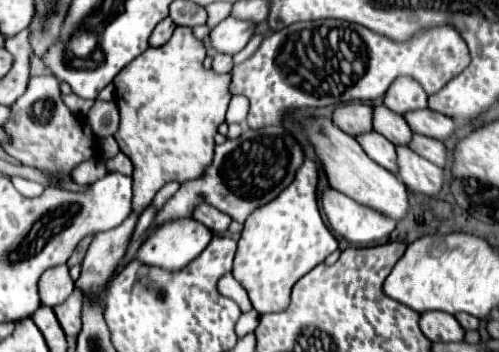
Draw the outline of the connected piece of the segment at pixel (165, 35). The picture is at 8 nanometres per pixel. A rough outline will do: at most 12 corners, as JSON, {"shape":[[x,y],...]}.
{"shape":[[171,18],[155,26],[149,44],[163,46],[171,38],[175,24]]}

